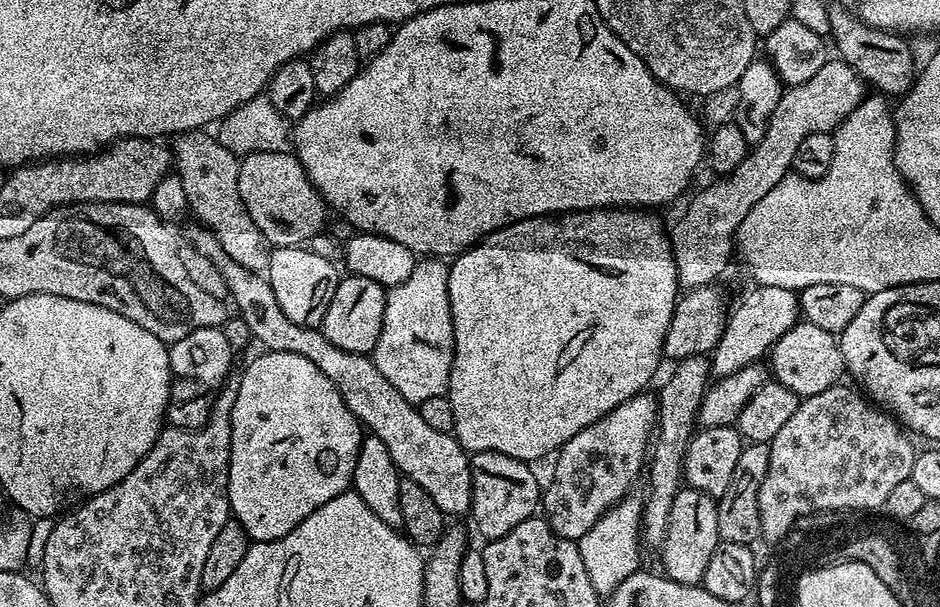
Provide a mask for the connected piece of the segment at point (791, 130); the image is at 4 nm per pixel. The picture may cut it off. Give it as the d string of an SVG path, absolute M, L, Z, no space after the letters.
M830 58L814 78L807 82L793 84L782 94L778 106L774 106L774 114L770 114L770 126L766 126L766 134L762 142L758 142L749 151L737 169L728 175L721 175L709 188L704 188L688 204L688 209L676 220L676 225L671 225L670 239L672 241L672 253L674 254L674 266L679 280L679 287L687 290L690 288L701 288L707 284L716 284L719 276L728 268L732 256L734 260L734 241L736 232L740 229L740 223L782 182L782 178L789 175L794 153L798 150L798 142L806 138L806 134L818 134L819 132L835 133L840 123L849 116L856 107L864 100L866 95L866 81L853 70L845 60Z

